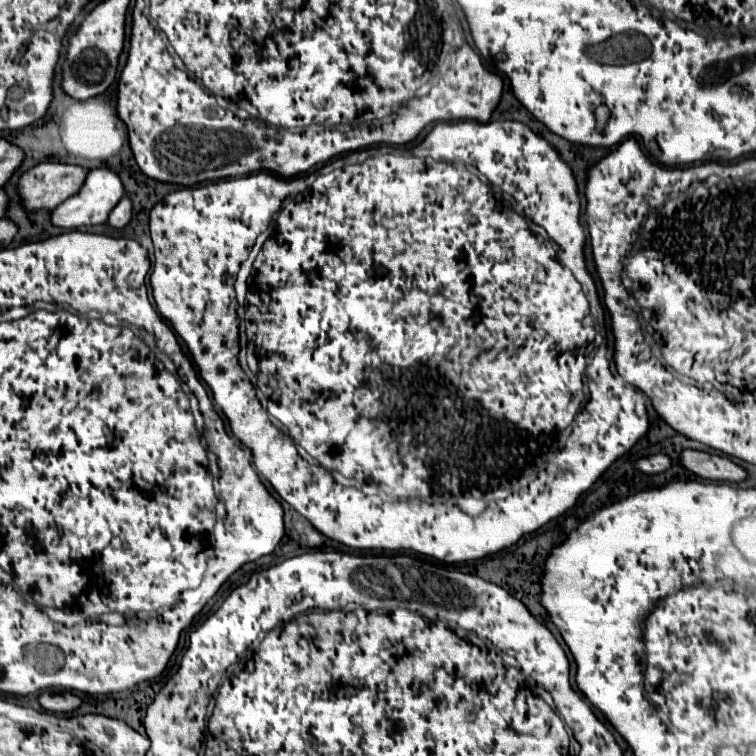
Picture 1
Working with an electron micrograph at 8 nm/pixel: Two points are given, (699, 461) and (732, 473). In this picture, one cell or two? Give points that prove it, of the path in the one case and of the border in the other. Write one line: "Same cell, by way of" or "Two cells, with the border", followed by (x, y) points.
Same cell, by way of (720, 473)

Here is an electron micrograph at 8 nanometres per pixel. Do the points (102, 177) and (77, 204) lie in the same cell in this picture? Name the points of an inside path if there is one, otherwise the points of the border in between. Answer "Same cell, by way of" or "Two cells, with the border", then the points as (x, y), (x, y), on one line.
Same cell, by way of (96, 196)

